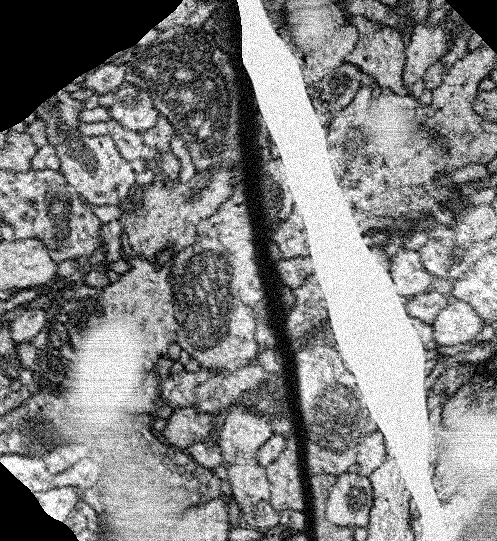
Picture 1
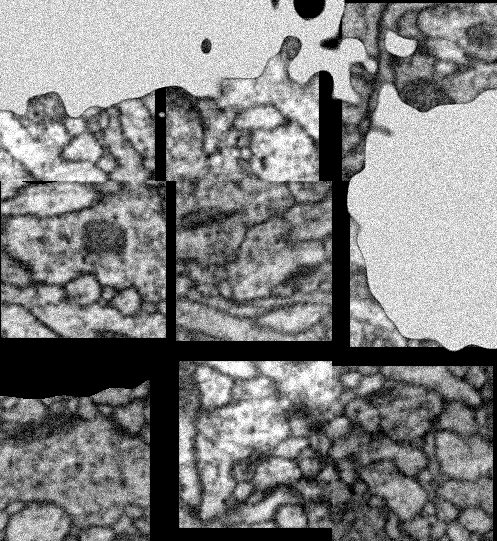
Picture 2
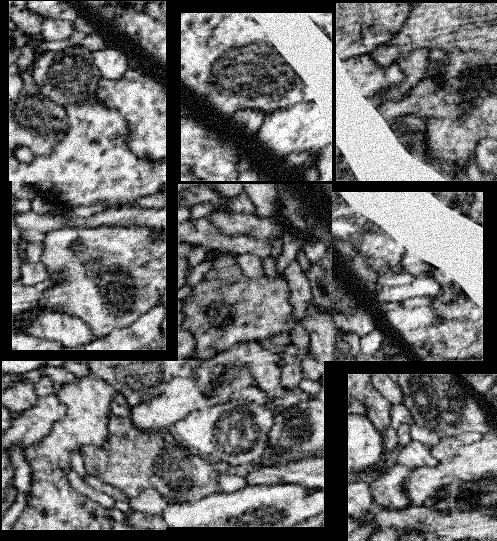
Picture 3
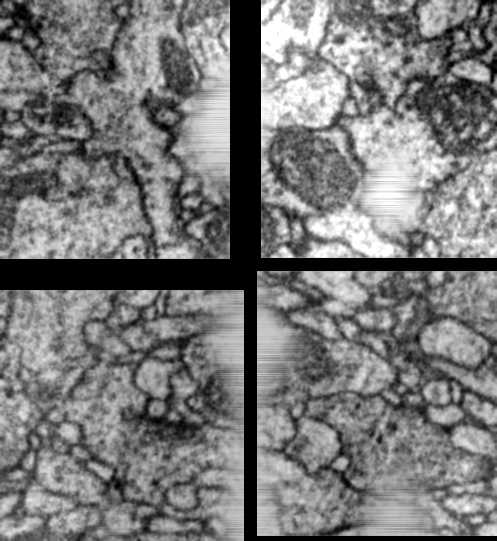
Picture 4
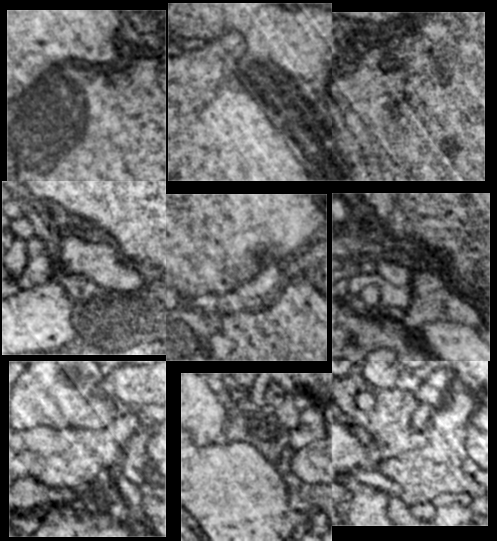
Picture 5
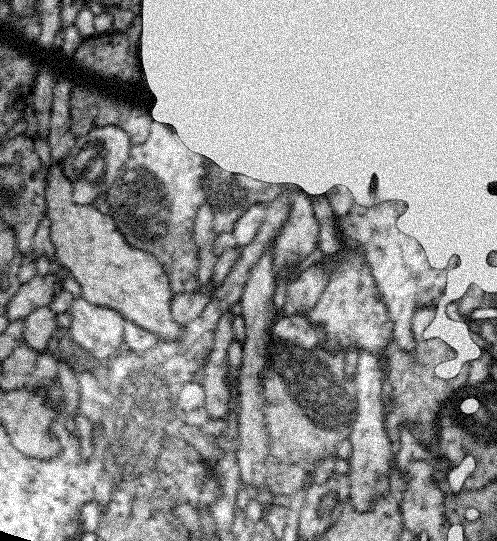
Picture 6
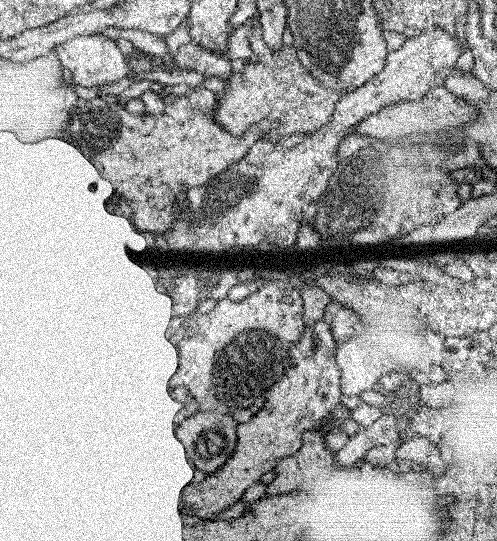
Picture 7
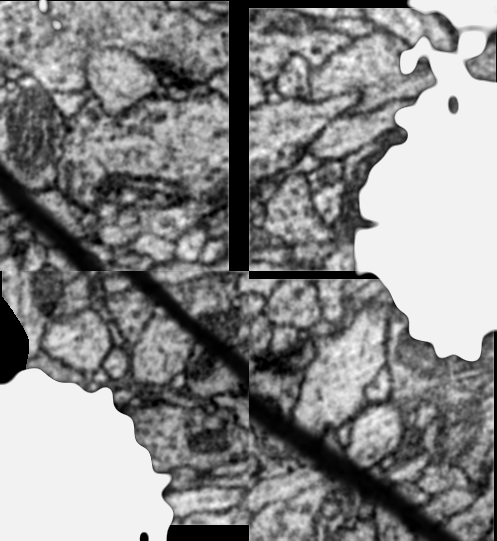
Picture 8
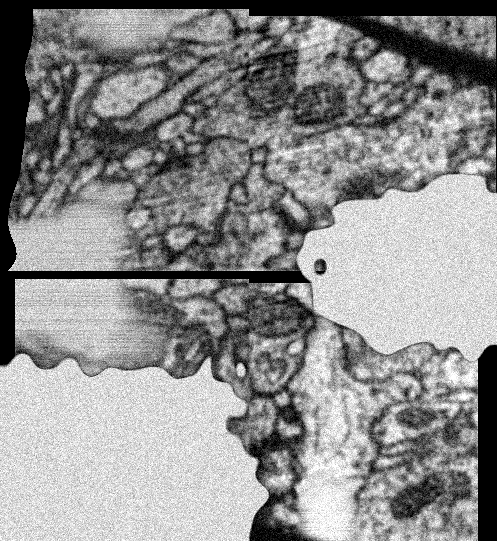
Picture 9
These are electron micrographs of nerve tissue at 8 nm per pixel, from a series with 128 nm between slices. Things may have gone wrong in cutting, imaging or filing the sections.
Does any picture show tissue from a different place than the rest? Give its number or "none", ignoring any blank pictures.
5

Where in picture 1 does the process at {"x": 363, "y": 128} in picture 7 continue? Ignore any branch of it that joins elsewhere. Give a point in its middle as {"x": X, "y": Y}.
{"x": 330, "y": 35}

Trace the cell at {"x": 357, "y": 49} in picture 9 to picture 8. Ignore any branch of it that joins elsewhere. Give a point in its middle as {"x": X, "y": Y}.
{"x": 380, "y": 390}

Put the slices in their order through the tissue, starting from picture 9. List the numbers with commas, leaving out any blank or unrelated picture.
9, 4, 1, 7, 6, 8, 2, 3

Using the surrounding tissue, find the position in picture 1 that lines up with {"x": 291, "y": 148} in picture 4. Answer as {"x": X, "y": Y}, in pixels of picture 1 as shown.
{"x": 195, "y": 274}

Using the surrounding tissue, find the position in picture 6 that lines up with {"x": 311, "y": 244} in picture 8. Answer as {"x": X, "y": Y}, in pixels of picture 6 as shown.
{"x": 277, "y": 306}

